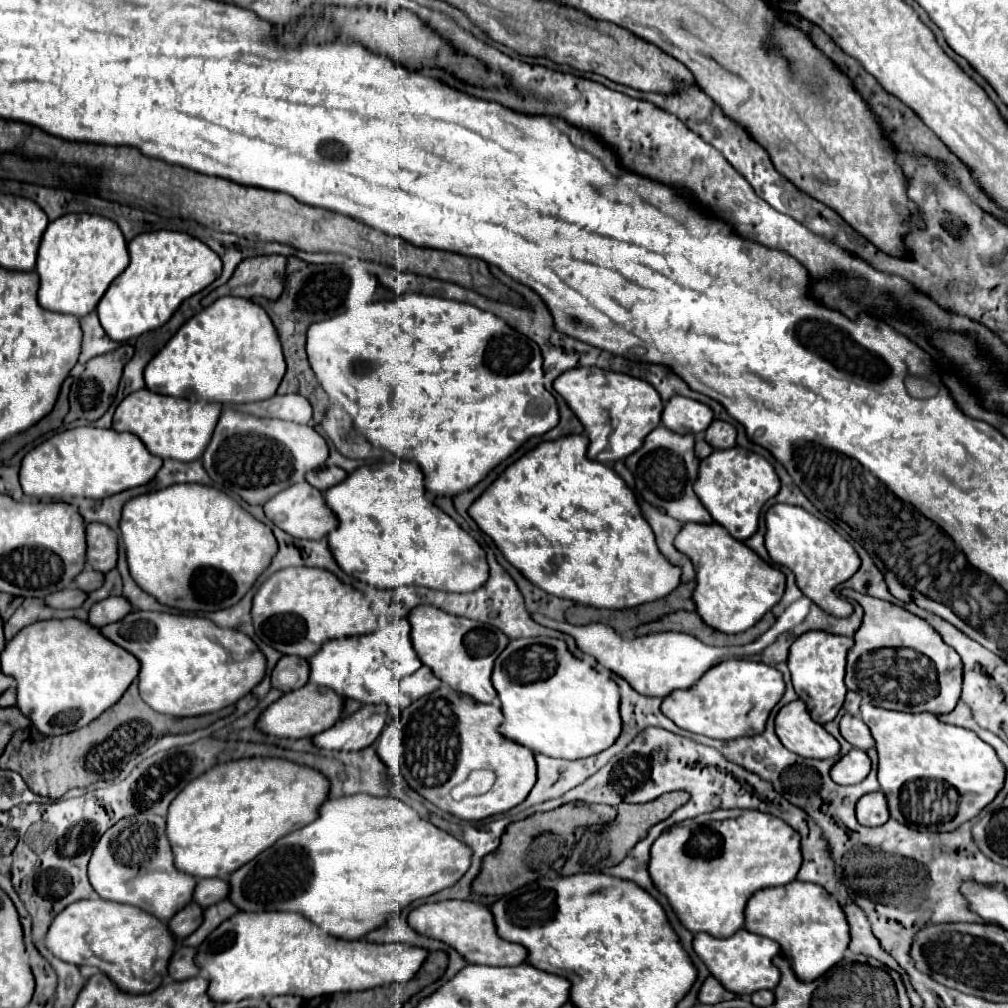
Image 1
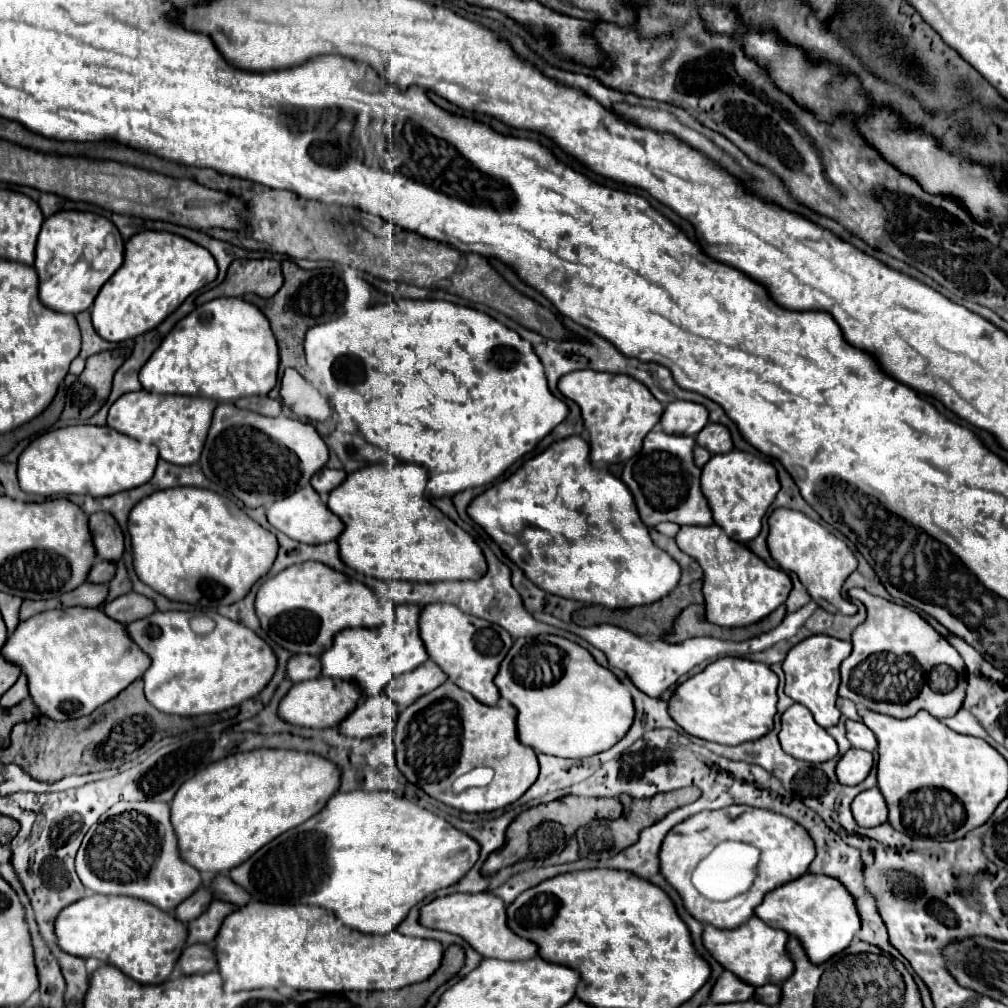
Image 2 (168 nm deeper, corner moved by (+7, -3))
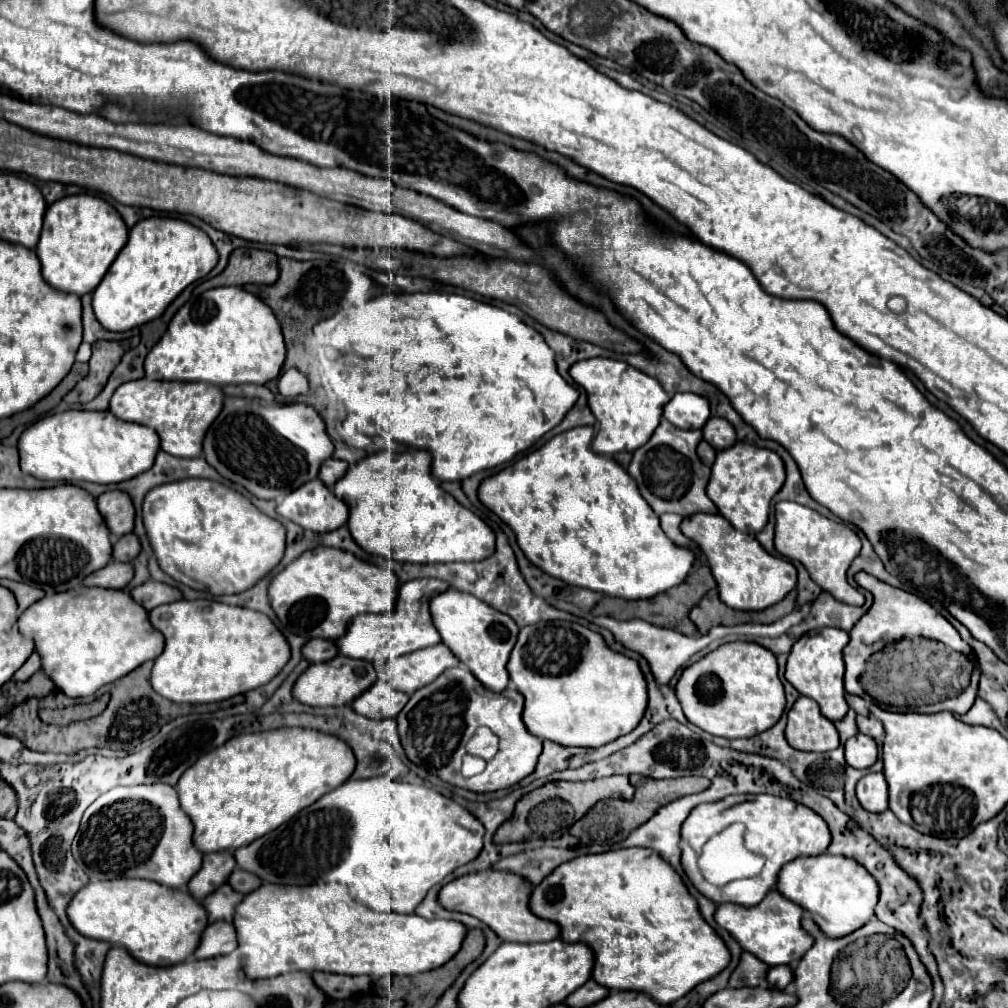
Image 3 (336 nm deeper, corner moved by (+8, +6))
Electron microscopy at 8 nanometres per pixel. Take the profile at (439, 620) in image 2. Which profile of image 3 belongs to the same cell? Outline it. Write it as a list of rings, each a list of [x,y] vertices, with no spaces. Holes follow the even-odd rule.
[[[448,589],[446,593],[434,597],[430,603],[430,613],[436,629],[442,635],[442,643],[446,643],[454,655],[458,655],[460,663],[466,665],[486,689],[504,691],[508,685],[506,663],[518,637],[516,621],[474,595],[456,589]]]

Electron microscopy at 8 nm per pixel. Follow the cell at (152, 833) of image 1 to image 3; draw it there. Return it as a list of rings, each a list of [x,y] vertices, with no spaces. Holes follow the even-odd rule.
[[[172,785],[114,787],[86,809],[72,853],[90,879],[138,877],[186,889],[188,881],[202,867],[202,853],[194,847],[192,833],[192,821],[182,811]]]

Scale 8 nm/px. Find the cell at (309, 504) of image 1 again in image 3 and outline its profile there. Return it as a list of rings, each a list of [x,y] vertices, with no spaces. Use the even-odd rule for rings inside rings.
[[[312,479],[298,491],[286,495],[276,511],[316,533],[334,531],[348,521],[348,505],[342,503],[320,479]]]

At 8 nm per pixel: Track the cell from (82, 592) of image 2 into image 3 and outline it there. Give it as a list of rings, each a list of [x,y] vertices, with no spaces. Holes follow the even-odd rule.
[[[112,561],[100,571],[88,575],[84,579],[84,585],[96,585],[96,587],[106,587],[106,589],[124,589],[134,577],[134,565],[132,563],[120,563]]]

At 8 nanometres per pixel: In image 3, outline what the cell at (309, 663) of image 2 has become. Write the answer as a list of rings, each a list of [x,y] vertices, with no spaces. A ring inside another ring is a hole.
[[[310,639],[304,645],[304,657],[310,663],[330,661],[336,655],[338,655],[338,645],[336,645],[336,641],[330,641],[330,639]]]

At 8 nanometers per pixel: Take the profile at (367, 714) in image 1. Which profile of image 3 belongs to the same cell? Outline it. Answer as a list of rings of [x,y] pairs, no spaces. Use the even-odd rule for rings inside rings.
[[[378,679],[370,689],[366,689],[360,697],[356,697],[352,707],[356,713],[364,717],[388,719],[396,717],[402,711],[402,707],[408,703],[408,699],[410,697],[404,691],[398,691],[390,687],[390,683]]]

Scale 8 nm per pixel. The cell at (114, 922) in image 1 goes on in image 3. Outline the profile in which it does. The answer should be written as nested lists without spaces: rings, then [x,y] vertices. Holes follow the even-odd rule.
[[[146,879],[94,881],[82,887],[68,905],[70,923],[86,937],[122,945],[146,965],[174,965],[188,959],[208,925],[208,913],[188,891]]]

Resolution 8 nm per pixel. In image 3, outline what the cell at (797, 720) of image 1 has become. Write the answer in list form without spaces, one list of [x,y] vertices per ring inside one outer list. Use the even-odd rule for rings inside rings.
[[[800,697],[788,711],[786,739],[798,751],[824,753],[840,745],[834,723],[822,717],[820,707],[810,697]]]

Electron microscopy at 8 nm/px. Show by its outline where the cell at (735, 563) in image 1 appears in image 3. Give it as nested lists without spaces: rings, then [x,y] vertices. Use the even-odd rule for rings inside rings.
[[[694,513],[686,517],[680,525],[682,533],[694,539],[704,555],[708,557],[712,575],[718,583],[720,599],[728,607],[752,611],[766,609],[778,601],[782,601],[796,587],[796,567],[780,557],[770,555],[750,533],[736,531],[728,519],[722,515],[710,513]]]

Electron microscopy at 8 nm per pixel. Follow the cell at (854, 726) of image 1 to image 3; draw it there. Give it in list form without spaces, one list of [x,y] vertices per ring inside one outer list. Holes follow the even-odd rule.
[[[858,715],[856,723],[858,723],[860,733],[866,733],[866,735],[870,735],[870,737],[876,739],[876,741],[880,741],[880,739],[884,737],[884,727],[882,727],[882,723],[880,723],[878,719],[874,719],[872,715],[868,715],[868,717]]]

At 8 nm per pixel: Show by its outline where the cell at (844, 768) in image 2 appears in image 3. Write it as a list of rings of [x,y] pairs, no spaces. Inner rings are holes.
[[[862,733],[848,739],[844,745],[844,751],[846,751],[846,761],[858,769],[872,767],[876,763],[876,757],[878,757],[876,741],[868,735],[862,735]]]

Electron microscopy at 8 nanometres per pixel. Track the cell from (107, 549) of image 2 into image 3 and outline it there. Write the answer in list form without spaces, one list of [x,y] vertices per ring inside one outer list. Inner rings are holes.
[[[106,491],[98,497],[98,509],[106,519],[106,525],[112,535],[122,537],[134,529],[136,509],[128,493],[124,491]]]

